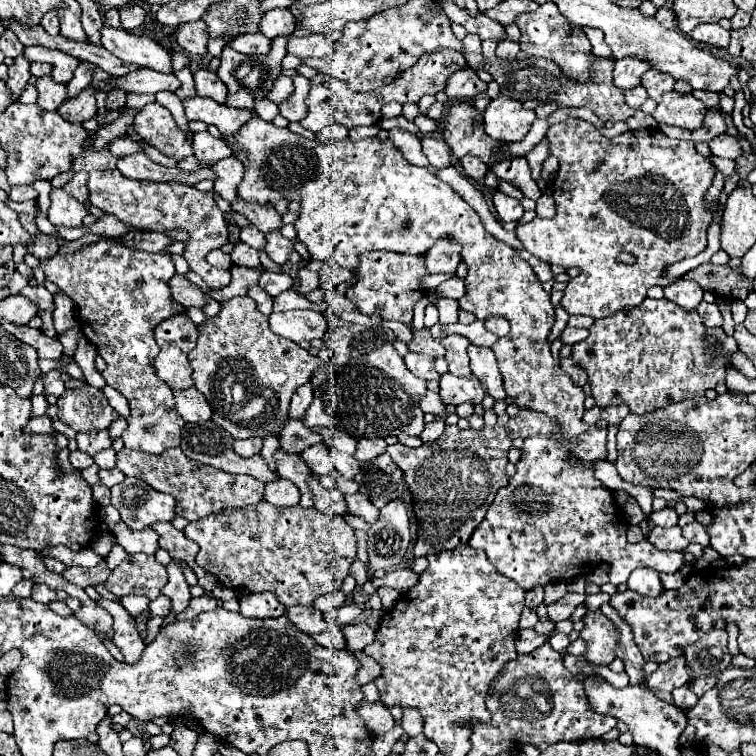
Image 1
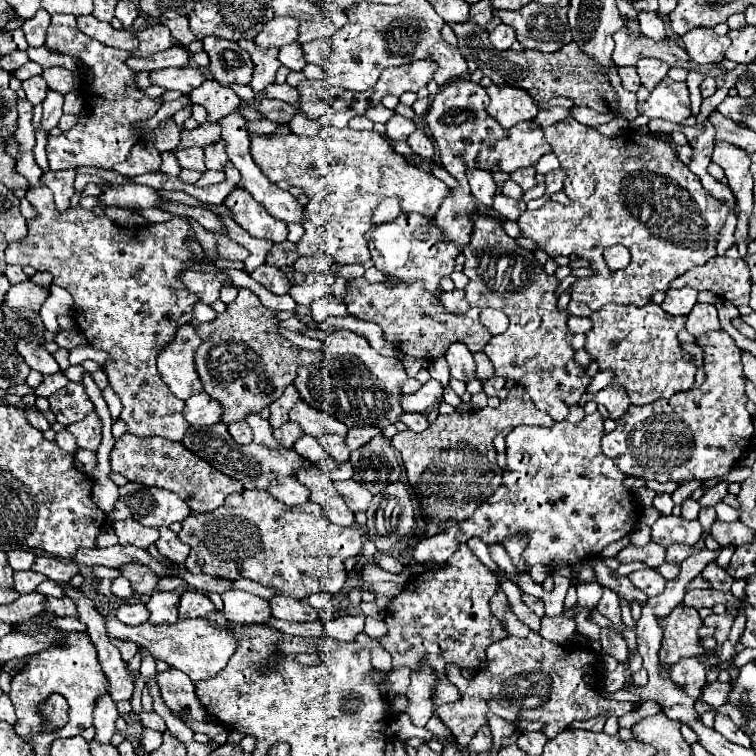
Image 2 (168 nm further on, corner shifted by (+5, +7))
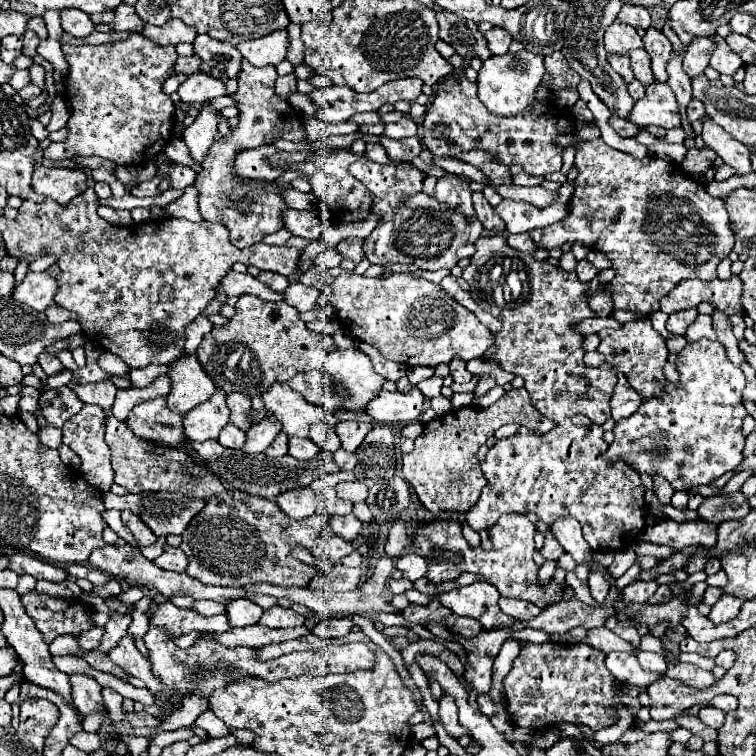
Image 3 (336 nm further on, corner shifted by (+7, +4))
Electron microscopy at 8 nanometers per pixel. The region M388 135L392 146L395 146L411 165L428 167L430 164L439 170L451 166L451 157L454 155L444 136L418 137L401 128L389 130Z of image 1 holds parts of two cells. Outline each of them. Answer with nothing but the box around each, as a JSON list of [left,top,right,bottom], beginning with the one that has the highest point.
[[388,128,429,167],[420,136,454,170]]

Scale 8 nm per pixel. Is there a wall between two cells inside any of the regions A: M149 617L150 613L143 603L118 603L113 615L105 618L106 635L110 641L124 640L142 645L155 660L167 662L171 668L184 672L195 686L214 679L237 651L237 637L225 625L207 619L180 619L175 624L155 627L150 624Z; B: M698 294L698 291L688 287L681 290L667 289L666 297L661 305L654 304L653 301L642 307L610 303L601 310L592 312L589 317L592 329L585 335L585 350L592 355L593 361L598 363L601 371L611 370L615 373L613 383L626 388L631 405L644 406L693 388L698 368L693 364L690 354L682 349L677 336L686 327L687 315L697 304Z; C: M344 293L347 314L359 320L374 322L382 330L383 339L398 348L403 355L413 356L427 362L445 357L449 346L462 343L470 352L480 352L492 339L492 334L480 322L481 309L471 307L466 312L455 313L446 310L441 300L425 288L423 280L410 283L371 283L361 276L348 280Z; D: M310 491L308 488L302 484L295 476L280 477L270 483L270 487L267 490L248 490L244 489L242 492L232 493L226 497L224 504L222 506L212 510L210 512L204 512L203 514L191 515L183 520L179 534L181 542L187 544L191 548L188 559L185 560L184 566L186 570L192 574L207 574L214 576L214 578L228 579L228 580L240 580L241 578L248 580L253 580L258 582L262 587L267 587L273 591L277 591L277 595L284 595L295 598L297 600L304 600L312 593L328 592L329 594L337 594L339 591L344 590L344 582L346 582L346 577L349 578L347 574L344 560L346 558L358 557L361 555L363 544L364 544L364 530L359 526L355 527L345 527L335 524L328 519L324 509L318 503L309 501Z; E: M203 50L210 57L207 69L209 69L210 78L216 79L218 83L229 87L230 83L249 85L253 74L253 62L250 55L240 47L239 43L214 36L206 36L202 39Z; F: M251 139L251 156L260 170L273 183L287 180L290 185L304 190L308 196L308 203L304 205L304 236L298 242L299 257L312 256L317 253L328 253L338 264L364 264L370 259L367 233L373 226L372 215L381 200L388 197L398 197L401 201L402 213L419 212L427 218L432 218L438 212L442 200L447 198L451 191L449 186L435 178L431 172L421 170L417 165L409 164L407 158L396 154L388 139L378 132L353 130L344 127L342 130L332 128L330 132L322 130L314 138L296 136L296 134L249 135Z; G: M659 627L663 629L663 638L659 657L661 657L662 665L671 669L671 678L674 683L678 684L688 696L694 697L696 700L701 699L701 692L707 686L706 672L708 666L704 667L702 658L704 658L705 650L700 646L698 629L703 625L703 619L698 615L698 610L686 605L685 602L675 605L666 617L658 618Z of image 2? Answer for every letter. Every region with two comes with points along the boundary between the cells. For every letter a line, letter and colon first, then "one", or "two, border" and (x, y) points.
A: two, border (112, 615), (119, 621), (131, 626), (148, 621)
B: two, border (661, 305), (667, 313), (686, 316)
C: one
D: two, border (267, 490), (287, 505), (298, 506), (308, 501)
E: one
F: one
G: two, border (701, 658), (683, 657), (671, 668)

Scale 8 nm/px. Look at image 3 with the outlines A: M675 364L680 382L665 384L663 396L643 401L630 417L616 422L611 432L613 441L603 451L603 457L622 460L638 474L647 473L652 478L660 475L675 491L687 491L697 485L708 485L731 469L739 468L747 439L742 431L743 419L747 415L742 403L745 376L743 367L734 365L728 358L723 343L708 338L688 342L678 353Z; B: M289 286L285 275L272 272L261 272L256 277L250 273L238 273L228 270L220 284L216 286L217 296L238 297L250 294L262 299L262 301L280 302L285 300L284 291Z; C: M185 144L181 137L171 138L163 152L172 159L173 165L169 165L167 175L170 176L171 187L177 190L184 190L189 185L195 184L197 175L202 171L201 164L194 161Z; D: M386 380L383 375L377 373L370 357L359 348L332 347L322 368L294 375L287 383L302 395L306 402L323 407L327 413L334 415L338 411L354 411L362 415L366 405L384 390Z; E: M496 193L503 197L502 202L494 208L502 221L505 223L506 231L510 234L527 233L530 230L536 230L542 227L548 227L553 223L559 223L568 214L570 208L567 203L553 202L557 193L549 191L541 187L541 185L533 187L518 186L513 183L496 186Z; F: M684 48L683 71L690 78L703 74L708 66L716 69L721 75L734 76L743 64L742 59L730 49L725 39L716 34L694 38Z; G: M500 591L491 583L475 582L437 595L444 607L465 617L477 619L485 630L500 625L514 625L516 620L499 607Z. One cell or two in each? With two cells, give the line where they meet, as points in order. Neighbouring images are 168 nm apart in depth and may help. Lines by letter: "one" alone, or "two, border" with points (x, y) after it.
A: one
B: two, border (257, 277), (268, 287), (282, 294)
C: two, border (173, 163), (181, 162), (188, 165), (197, 174)
D: one
E: two, border (503, 198), (530, 202), (541, 208), (553, 204)
F: two, border (711, 37), (715, 48), (709, 58), (709, 65)
G: one

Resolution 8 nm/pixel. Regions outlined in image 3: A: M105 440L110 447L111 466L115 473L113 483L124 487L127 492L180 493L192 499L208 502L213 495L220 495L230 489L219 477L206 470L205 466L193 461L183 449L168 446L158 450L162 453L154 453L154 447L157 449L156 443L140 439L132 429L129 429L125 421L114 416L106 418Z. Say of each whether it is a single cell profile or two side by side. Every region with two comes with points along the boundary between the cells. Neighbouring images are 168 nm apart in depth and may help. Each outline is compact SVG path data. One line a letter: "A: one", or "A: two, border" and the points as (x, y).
A: one

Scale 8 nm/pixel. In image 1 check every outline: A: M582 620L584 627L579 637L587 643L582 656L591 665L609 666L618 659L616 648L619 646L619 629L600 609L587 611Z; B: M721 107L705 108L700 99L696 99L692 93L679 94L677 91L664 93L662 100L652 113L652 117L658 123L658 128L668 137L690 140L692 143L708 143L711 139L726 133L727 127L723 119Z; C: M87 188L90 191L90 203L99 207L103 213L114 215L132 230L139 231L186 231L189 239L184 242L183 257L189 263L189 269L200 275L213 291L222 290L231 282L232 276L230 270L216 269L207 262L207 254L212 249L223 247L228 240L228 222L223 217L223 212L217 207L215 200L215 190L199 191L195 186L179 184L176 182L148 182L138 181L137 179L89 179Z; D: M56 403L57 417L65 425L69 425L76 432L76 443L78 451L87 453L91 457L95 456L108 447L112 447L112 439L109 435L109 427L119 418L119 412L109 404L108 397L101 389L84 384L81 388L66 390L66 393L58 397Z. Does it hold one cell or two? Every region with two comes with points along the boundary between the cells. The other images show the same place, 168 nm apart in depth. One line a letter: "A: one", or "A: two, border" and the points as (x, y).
A: one
B: two, border (706, 108), (703, 124), (698, 128), (682, 129), (670, 124), (658, 124)
C: one
D: two, border (107, 430), (95, 429), (76, 432)

